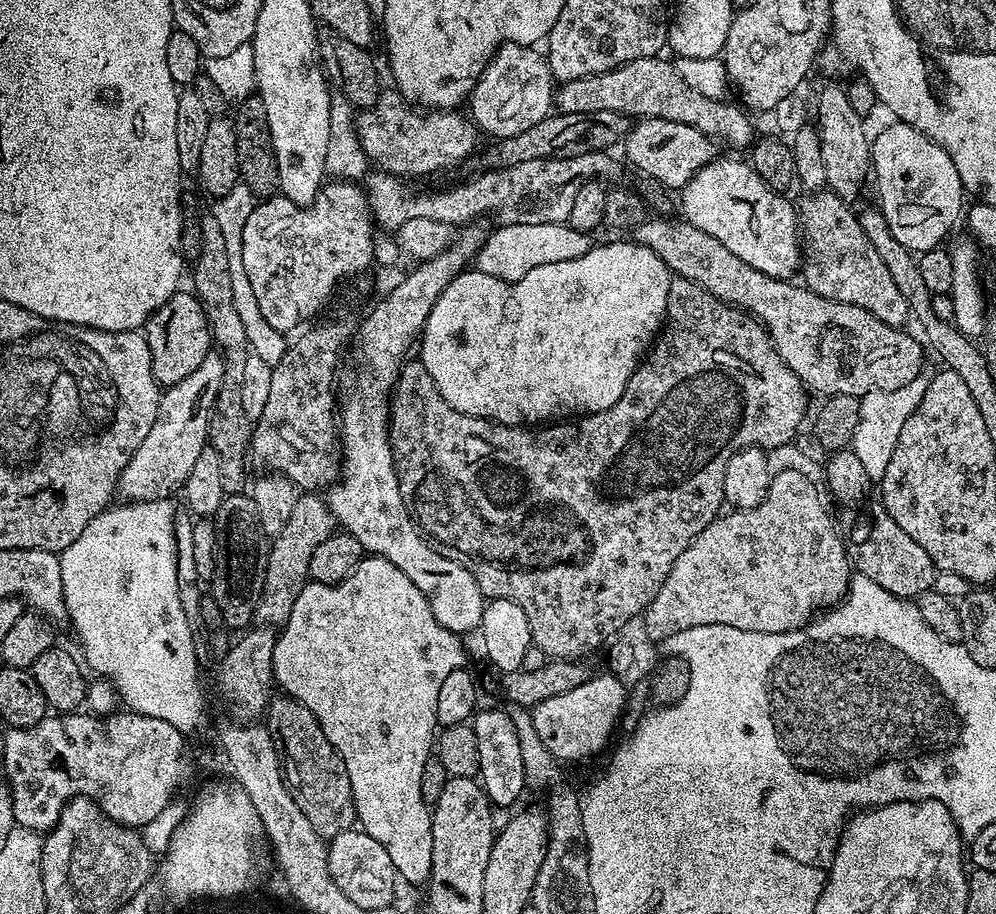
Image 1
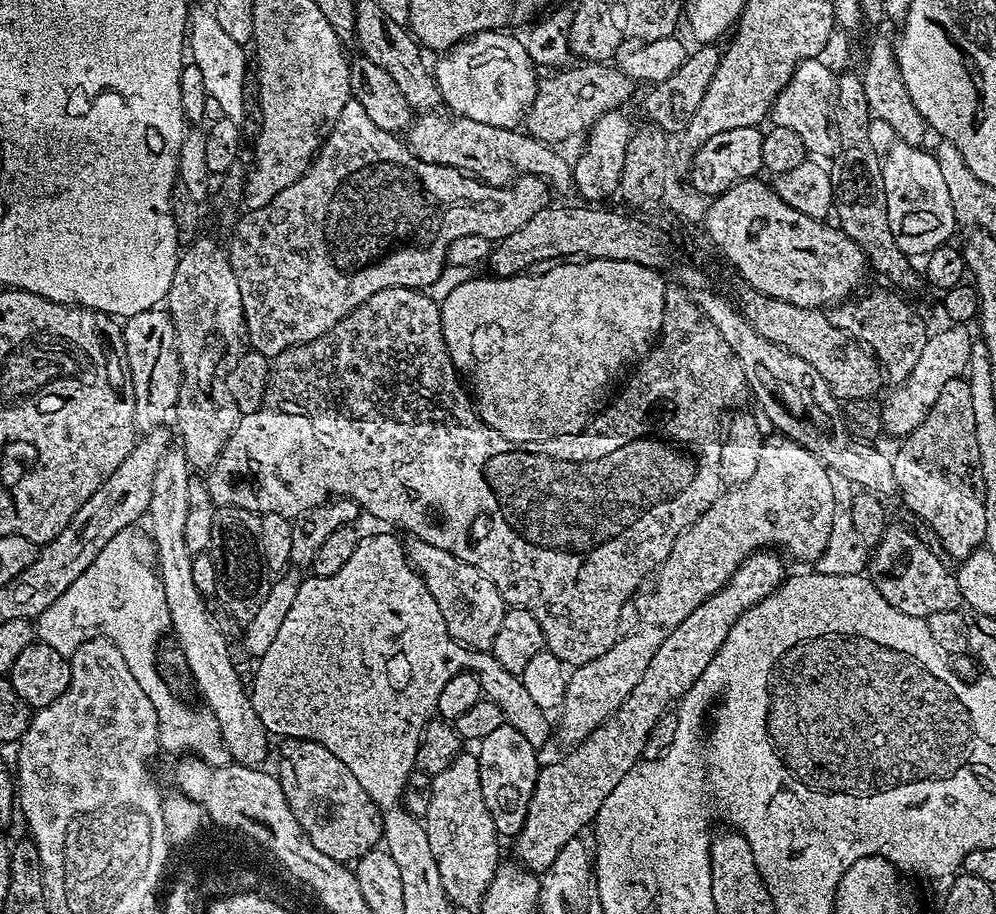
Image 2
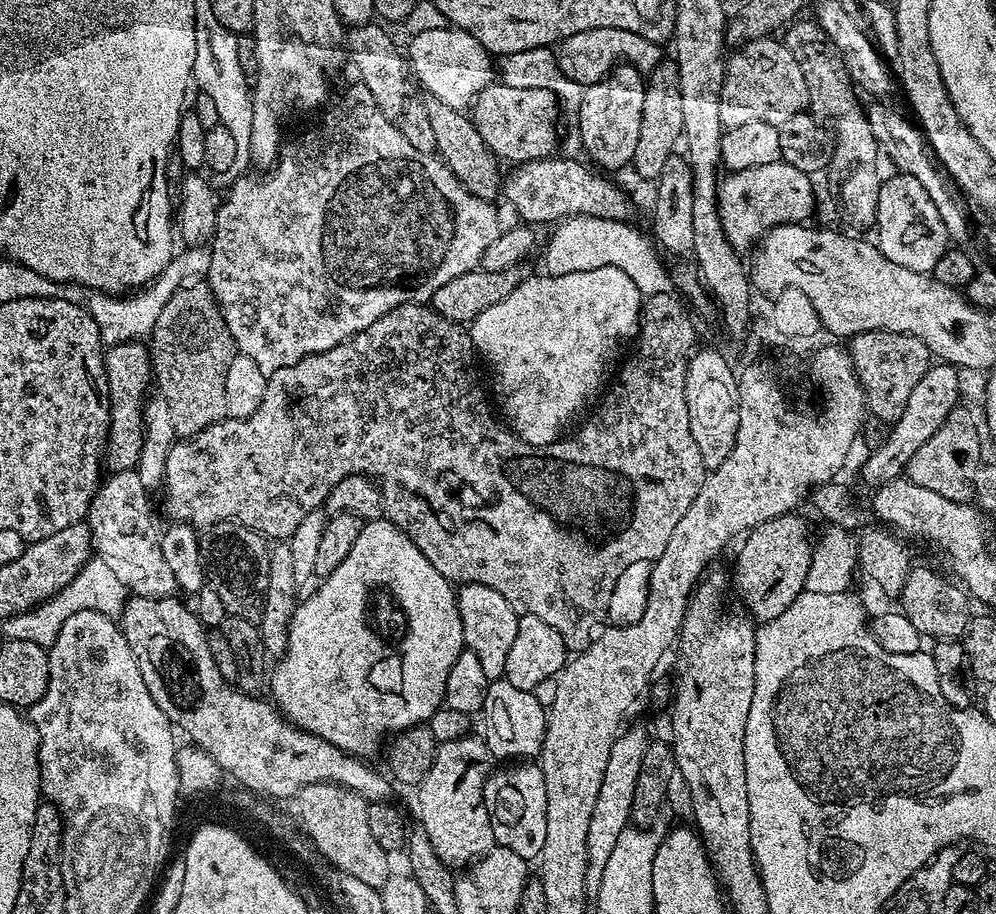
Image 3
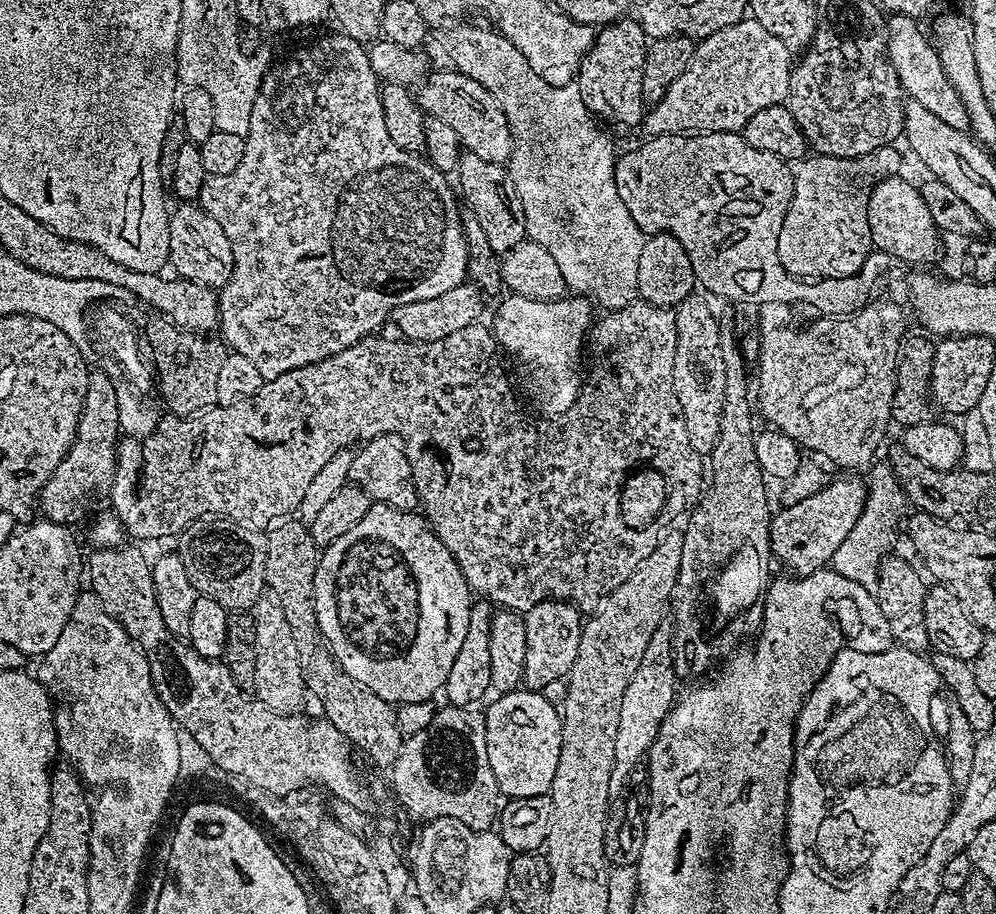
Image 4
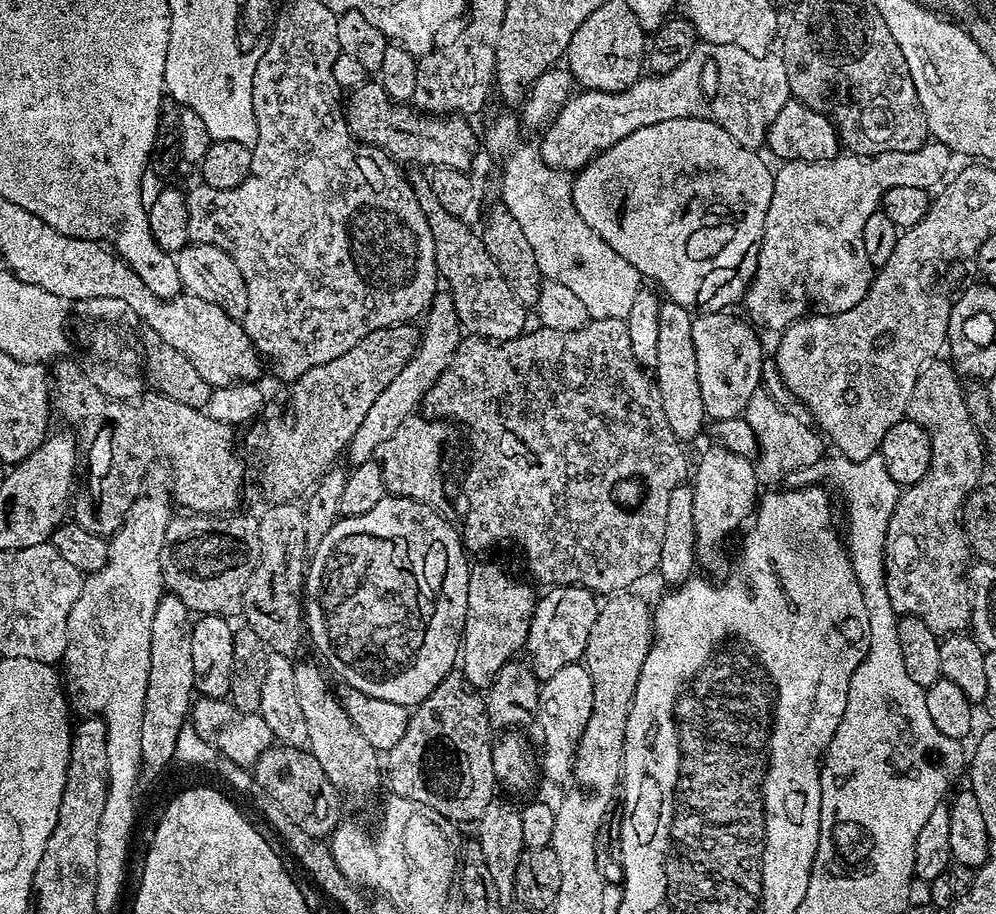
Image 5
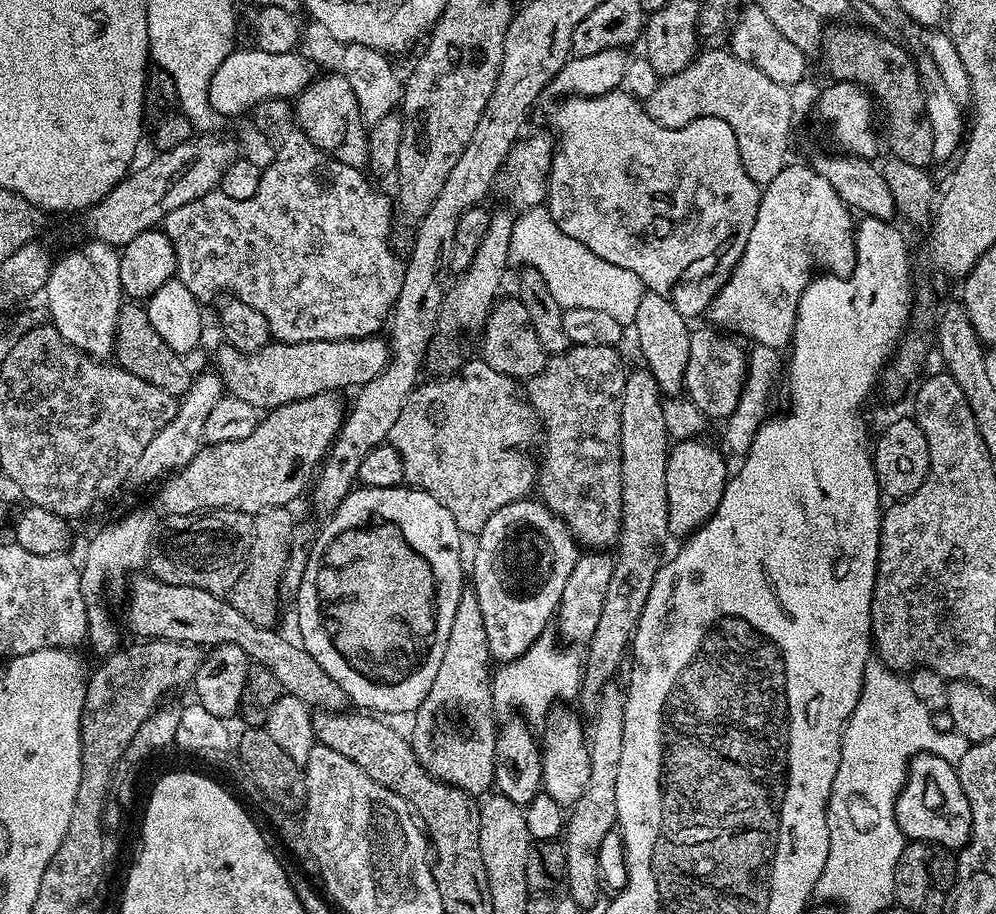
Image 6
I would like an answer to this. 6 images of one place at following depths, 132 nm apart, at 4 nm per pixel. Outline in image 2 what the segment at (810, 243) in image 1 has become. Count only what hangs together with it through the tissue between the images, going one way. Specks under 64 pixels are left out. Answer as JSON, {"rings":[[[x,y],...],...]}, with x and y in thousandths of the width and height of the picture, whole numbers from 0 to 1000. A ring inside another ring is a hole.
{"rings":[[[896,317],[891,318],[871,319],[868,324],[860,323],[840,332],[833,345],[837,357],[866,376],[883,394],[887,410],[891,415],[893,411],[897,421],[902,421],[908,419],[914,405],[918,405],[918,399],[926,387],[926,379],[930,379],[932,373],[934,359],[928,356],[927,348],[908,329],[911,327],[907,323]]]}

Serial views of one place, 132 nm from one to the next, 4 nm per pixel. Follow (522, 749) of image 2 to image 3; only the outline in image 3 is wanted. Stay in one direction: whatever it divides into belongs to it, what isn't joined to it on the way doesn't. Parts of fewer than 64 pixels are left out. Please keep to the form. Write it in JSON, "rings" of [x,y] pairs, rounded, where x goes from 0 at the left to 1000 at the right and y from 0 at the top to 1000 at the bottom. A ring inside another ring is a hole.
{"rings":[[[514,834],[491,844],[486,858],[486,881],[496,908],[498,923],[508,930],[516,930],[525,941],[534,943],[548,921],[548,856],[538,834]]]}

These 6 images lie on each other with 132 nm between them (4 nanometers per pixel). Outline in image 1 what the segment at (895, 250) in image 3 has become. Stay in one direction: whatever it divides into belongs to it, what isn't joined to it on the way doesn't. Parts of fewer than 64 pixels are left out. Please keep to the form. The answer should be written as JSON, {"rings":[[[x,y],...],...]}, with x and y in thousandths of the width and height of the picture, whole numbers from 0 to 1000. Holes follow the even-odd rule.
{"rings":[[[895,133],[884,146],[874,150],[876,182],[878,201],[880,197],[880,210],[884,213],[882,226],[887,232],[890,243],[894,247],[894,256],[906,265],[918,278],[932,276],[935,271],[945,270],[949,266],[952,253],[960,245],[960,240],[965,240],[969,231],[970,211],[966,204],[966,195],[962,195],[962,186],[958,186],[958,177],[954,177],[954,168],[946,164],[934,152],[925,147],[921,140],[915,140],[913,136]]]}

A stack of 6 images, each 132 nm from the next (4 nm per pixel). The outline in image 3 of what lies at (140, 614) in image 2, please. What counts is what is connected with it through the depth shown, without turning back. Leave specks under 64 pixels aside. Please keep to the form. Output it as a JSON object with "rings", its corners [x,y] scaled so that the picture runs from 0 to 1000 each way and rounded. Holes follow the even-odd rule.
{"rings":[[[90,611],[85,615],[84,623],[58,651],[3,679],[3,695],[9,700],[38,702],[38,707],[49,710],[58,698],[58,689],[62,689],[62,681],[66,681],[70,670],[94,667],[113,676],[119,675],[124,667],[127,651],[124,652],[123,637],[116,631],[116,626],[111,620],[115,621],[107,612]]]}

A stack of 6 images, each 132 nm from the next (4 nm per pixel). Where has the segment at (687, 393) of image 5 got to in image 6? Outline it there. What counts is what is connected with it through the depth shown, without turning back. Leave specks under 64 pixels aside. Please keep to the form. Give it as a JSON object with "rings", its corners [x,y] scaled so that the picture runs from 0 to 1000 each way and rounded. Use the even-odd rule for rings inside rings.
{"rings":[[[648,318],[645,330],[641,330],[641,344],[637,351],[639,368],[643,371],[643,385],[647,388],[651,406],[657,409],[659,420],[668,434],[678,434],[687,425],[687,410],[693,393],[692,351],[671,329],[670,324]]]}

